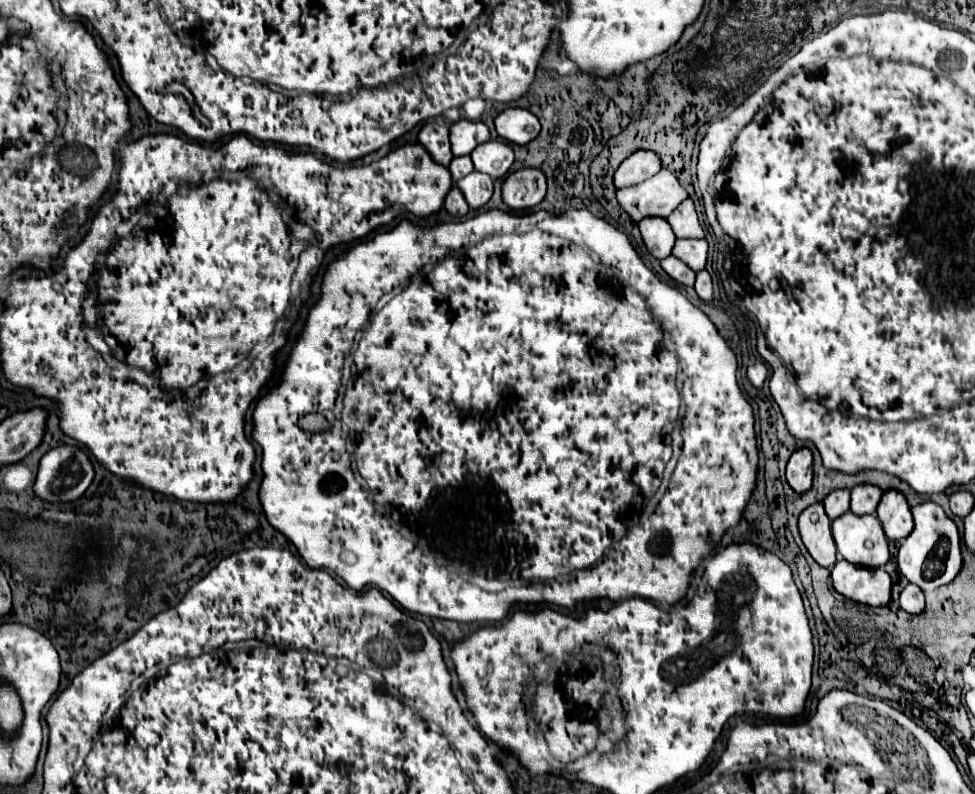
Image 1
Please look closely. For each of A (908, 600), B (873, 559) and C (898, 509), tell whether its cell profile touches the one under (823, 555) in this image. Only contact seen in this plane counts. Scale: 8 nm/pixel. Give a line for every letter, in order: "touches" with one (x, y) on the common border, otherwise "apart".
A: apart
B: touches (833, 540)
C: apart

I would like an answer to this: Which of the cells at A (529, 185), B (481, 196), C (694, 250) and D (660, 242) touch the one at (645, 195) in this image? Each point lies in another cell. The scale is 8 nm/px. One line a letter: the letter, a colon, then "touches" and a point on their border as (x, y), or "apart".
A: apart
B: apart
C: apart
D: touches (653, 216)

